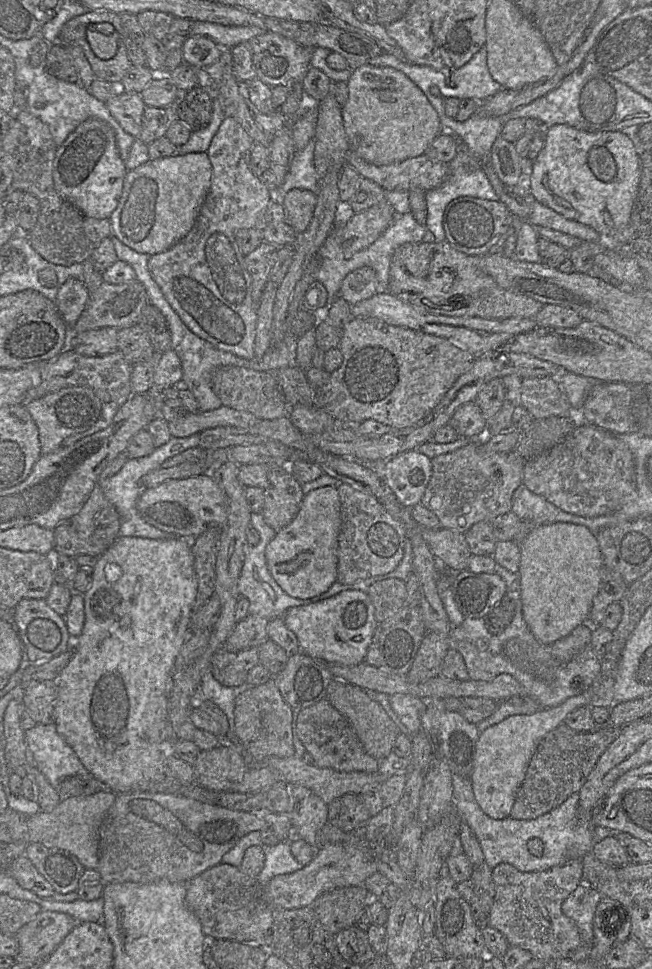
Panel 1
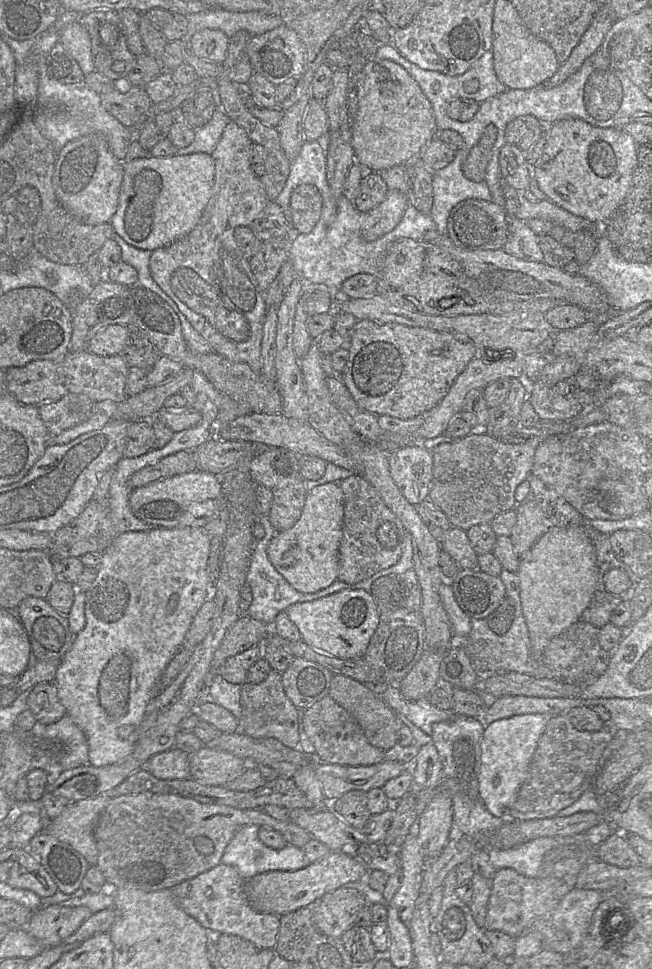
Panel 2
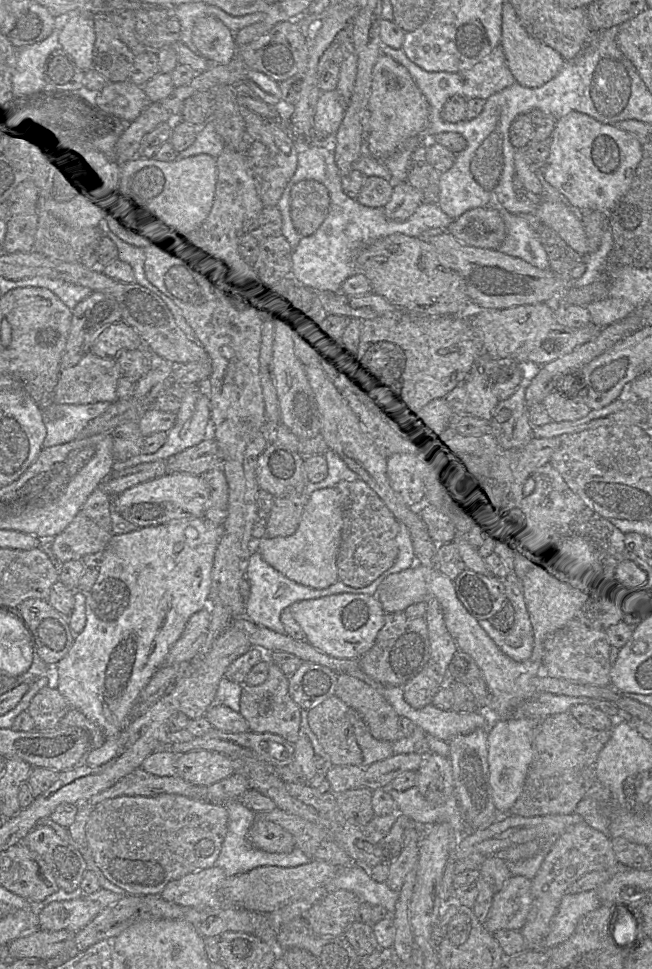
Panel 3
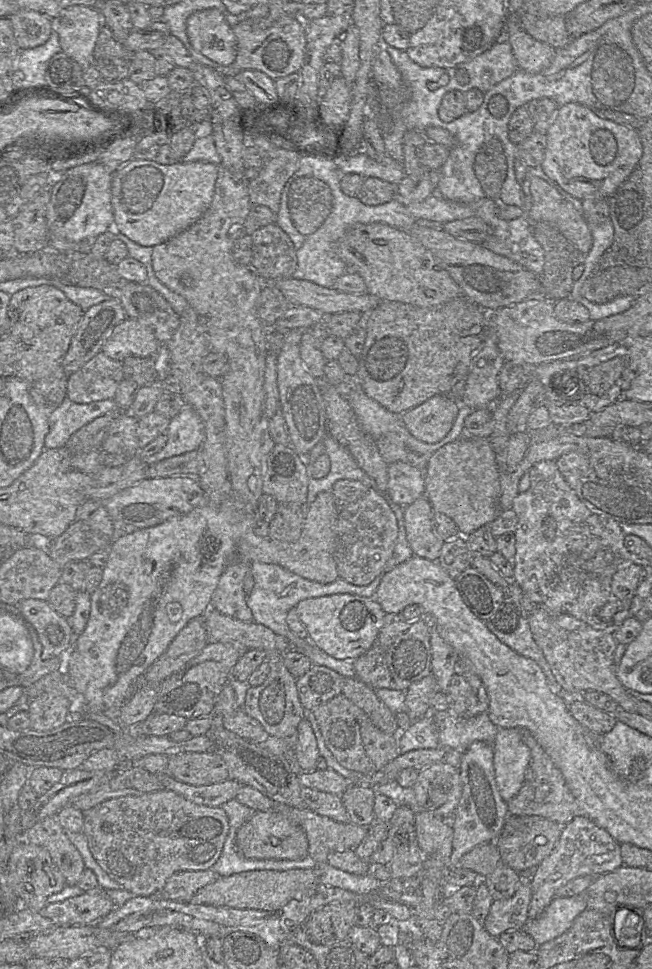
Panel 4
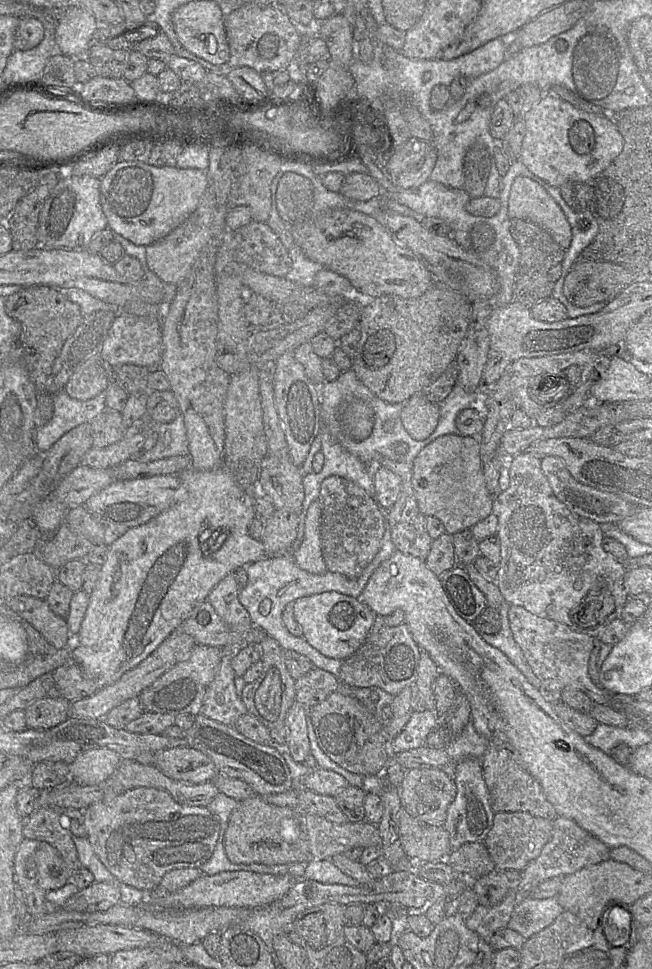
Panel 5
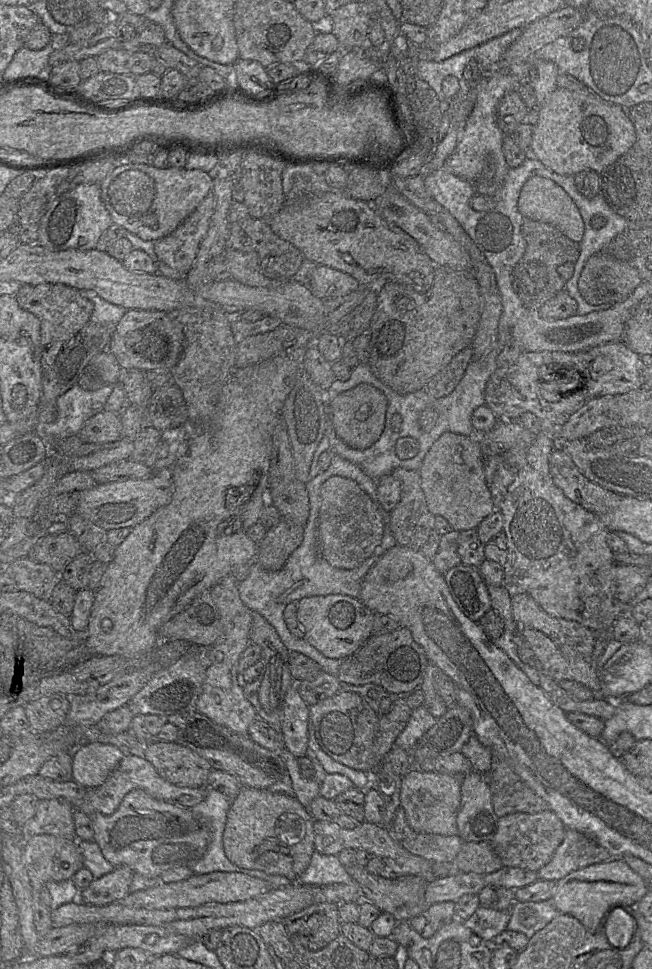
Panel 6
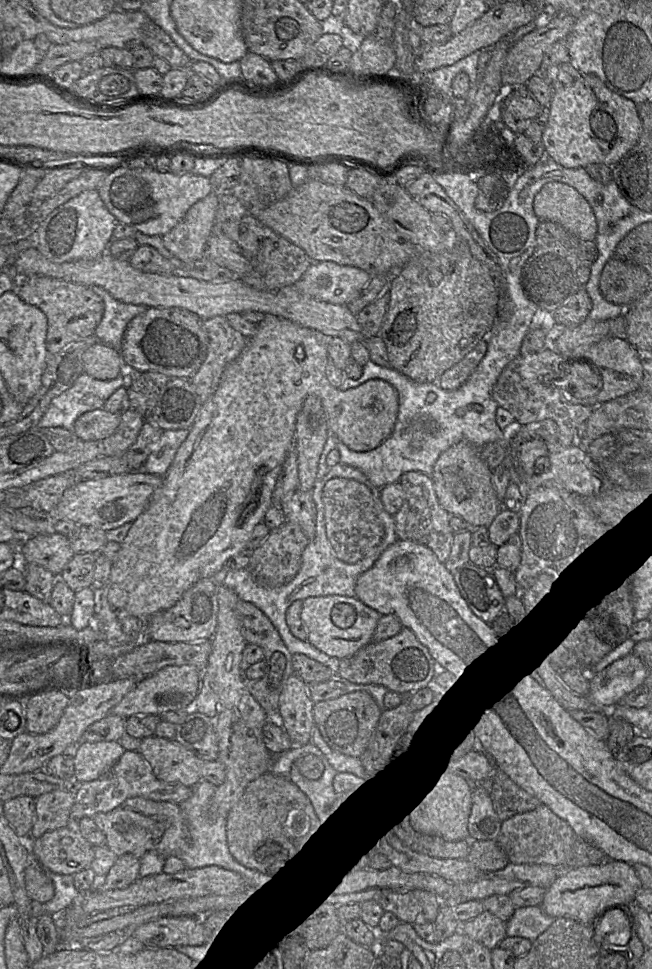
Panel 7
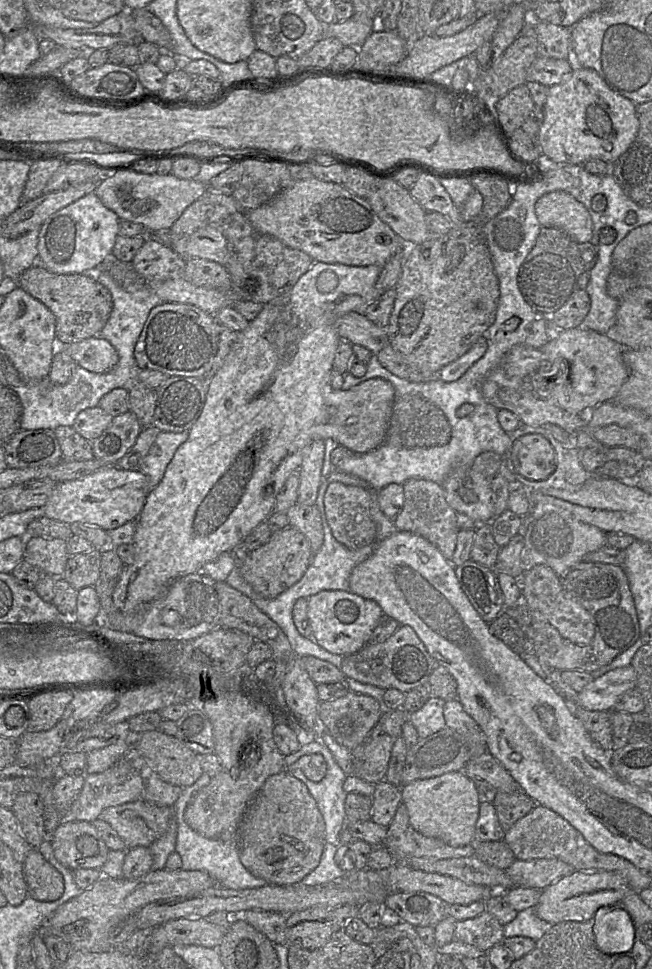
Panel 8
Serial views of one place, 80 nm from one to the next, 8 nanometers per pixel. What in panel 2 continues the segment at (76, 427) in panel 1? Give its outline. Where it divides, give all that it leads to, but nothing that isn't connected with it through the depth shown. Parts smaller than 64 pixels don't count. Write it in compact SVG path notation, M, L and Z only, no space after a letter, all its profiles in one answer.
M67 394L60 400L38 406L39 415L49 436L56 436L85 421L94 402L83 394Z

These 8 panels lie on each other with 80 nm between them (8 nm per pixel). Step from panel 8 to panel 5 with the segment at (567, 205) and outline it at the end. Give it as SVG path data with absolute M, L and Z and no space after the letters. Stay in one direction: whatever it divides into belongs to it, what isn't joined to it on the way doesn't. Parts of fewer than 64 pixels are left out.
M518 176L510 190L508 217L512 220L525 219L543 223L553 238L563 248L568 249L574 234L563 209L565 204L567 204L566 200L552 181L538 176Z

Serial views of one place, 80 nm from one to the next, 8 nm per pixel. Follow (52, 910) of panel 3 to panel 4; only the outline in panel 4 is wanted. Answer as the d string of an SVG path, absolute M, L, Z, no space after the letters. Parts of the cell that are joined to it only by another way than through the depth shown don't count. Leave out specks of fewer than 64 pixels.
M98 887L61 902L48 903L39 912L55 926L70 926L96 923L113 908L106 891Z

